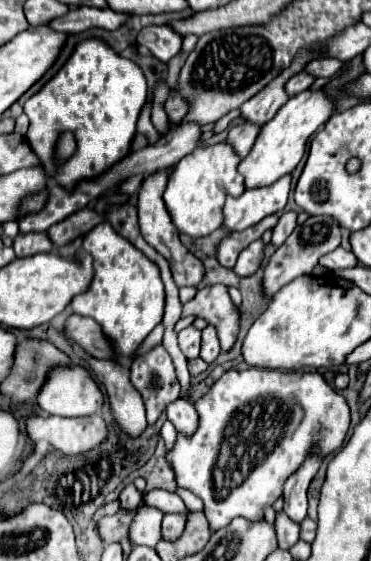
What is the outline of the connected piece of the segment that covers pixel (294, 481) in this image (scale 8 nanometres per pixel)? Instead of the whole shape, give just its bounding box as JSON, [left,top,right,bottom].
[284,452,322,522]

